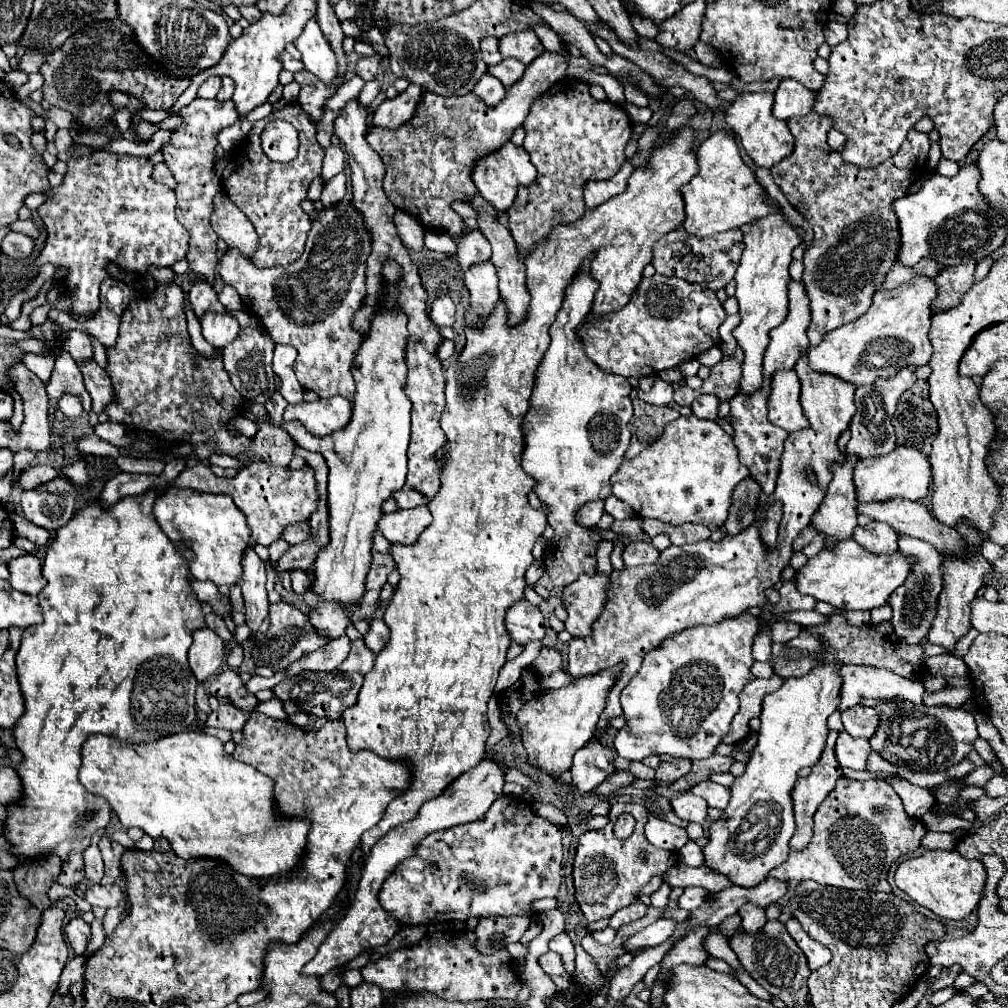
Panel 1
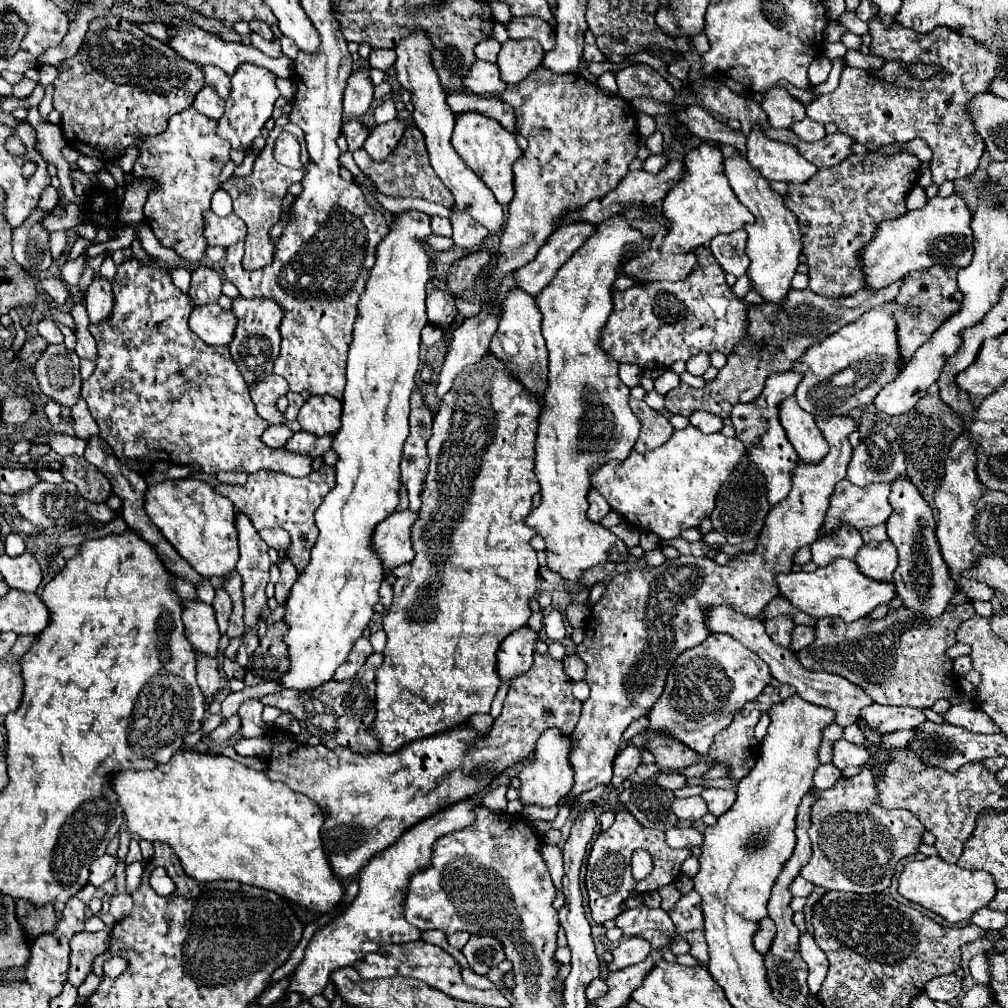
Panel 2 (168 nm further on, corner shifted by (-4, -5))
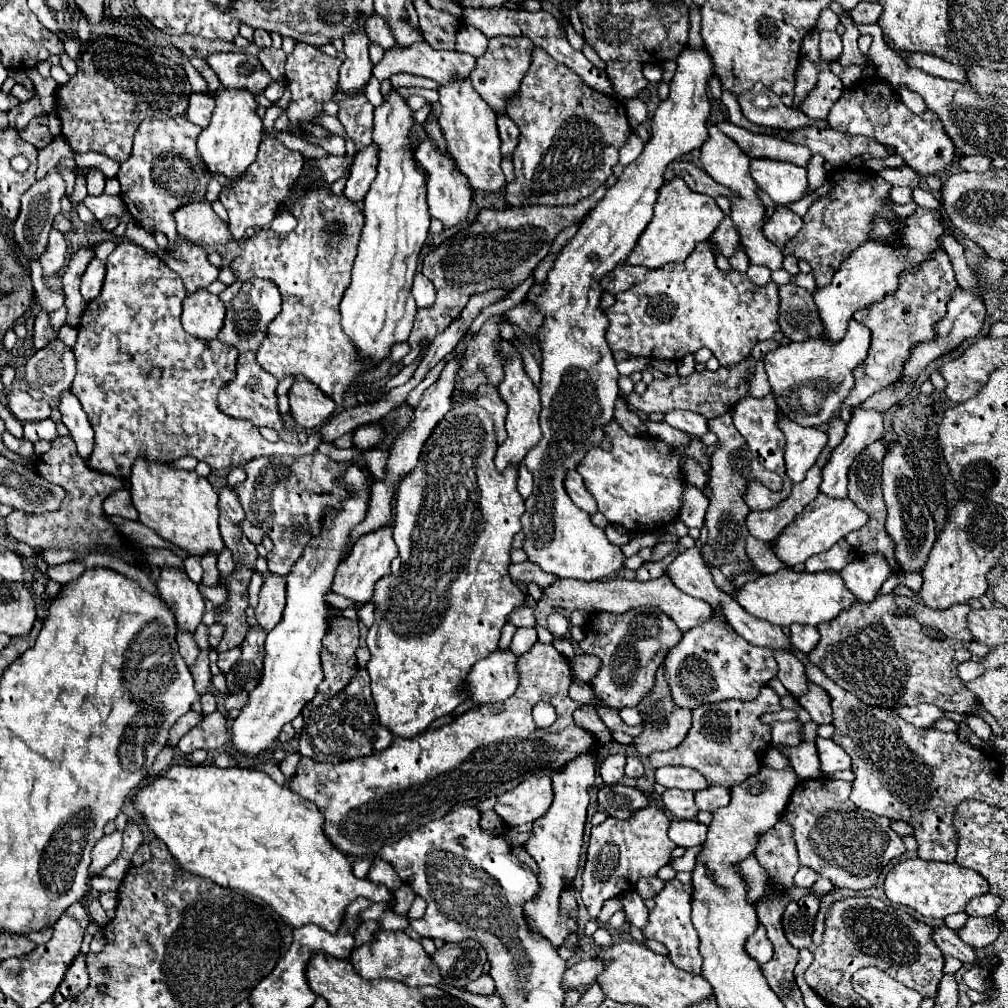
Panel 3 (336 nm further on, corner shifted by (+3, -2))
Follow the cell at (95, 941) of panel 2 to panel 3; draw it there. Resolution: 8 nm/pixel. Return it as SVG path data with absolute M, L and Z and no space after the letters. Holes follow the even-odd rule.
M79 952L77 954L77 960L73 960L73 964L69 966L67 974L65 974L65 980L59 984L55 996L53 996L53 1002L59 1004L63 1002L65 998L69 996L77 996L81 990L87 988L89 984L89 974L87 974L87 964L85 964L85 954Z

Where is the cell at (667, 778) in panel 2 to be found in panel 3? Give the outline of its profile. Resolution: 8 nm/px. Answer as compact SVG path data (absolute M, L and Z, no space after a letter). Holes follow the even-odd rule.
M665 766L655 770L655 780L657 784L665 788L679 788L679 790L703 790L707 788L707 780L693 768L685 766Z

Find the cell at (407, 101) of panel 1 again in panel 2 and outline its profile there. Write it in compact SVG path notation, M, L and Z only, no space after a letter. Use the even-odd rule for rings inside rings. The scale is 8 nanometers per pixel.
M400 119L382 123L382 125L374 127L374 131L368 135L364 149L372 161L380 163L394 151L394 147L402 139L402 133L404 133L404 121L400 121Z

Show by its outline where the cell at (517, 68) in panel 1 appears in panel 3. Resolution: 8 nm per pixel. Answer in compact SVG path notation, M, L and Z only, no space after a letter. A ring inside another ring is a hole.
M419 42L413 44L409 48L397 48L393 46L389 52L385 52L383 60L379 64L375 64L373 68L373 76L377 80L387 80L389 76L397 74L397 72L409 72L415 76L425 76L431 78L439 84L449 84L449 80L453 80L453 76L461 76L461 80L469 78L473 72L473 64L477 64L477 60L469 54L457 52L457 50L433 50L427 42Z

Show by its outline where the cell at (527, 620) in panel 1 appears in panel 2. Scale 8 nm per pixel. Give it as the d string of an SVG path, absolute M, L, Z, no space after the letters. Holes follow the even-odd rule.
M522 627L522 631L516 631L502 641L496 653L496 673L500 681L512 681L514 677L524 675L528 667L532 667L536 639L538 633Z

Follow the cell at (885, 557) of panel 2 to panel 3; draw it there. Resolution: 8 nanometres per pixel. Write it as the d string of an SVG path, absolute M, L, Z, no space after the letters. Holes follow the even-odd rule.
M877 552L869 556L855 556L855 560L841 570L845 586L857 596L859 602L871 602L891 574L889 562L885 556L877 556Z

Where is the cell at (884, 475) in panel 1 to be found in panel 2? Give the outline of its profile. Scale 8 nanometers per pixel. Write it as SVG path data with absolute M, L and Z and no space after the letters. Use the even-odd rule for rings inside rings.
M842 479L836 485L836 491L830 499L830 509L826 513L826 521L820 529L820 533L824 535L834 535L842 525L854 527L854 529L864 529L864 527L876 527L886 523L886 519L892 513L892 507L888 503L888 491L890 491L892 483L878 483L876 487L868 487L868 489L860 489L852 483L848 483L848 479Z

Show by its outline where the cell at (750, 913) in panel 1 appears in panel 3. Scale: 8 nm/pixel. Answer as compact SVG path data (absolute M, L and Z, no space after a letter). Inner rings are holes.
M757 928L757 932L747 940L745 950L749 952L749 956L753 956L759 964L765 964L771 960L773 956L773 948L769 944L769 938L765 936L765 928Z

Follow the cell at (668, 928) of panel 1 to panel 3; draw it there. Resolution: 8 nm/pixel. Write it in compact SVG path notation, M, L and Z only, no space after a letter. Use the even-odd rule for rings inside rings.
M591 958L591 960L581 960L567 968L563 974L563 988L573 990L573 988L587 988L591 986L597 976L603 972L605 962L601 958Z

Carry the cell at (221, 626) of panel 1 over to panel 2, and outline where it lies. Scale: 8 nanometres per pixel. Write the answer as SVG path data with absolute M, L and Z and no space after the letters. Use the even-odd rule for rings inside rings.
M222 587L216 589L216 597L212 601L212 607L216 611L216 621L218 629L220 629L220 635L224 635L226 629L228 629L228 617L230 617L230 611L232 611L232 601L230 601L230 595Z

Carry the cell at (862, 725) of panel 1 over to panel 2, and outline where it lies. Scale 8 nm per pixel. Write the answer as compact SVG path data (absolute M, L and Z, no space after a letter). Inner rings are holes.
M868 705L860 711L860 717L868 721L868 727L876 727L882 735L900 731L900 729L916 729L926 723L926 715L916 707L884 707L884 705Z

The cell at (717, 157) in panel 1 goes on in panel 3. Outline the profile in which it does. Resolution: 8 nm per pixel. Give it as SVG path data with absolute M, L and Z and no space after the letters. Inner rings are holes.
M671 180L659 188L655 202L655 216L639 236L637 246L625 260L627 264L641 264L647 268L661 268L669 262L683 262L695 248L697 242L709 240L719 222L725 218L725 212L717 206L715 198L689 190L683 180Z

